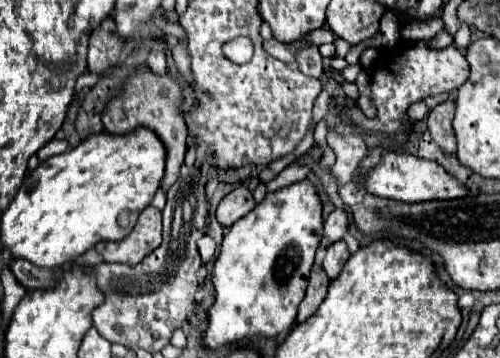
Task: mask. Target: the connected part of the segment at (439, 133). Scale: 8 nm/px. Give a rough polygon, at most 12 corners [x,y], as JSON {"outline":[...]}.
{"outline":[[446,100],[428,112],[428,130],[444,154],[456,152],[452,116]]}

